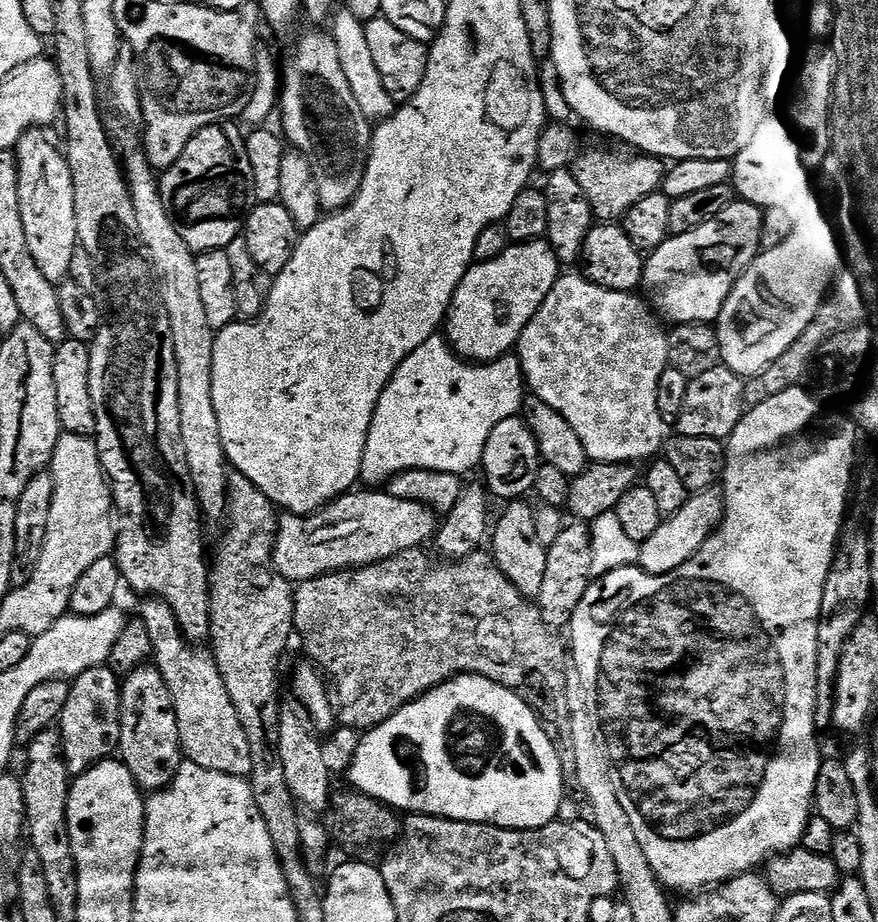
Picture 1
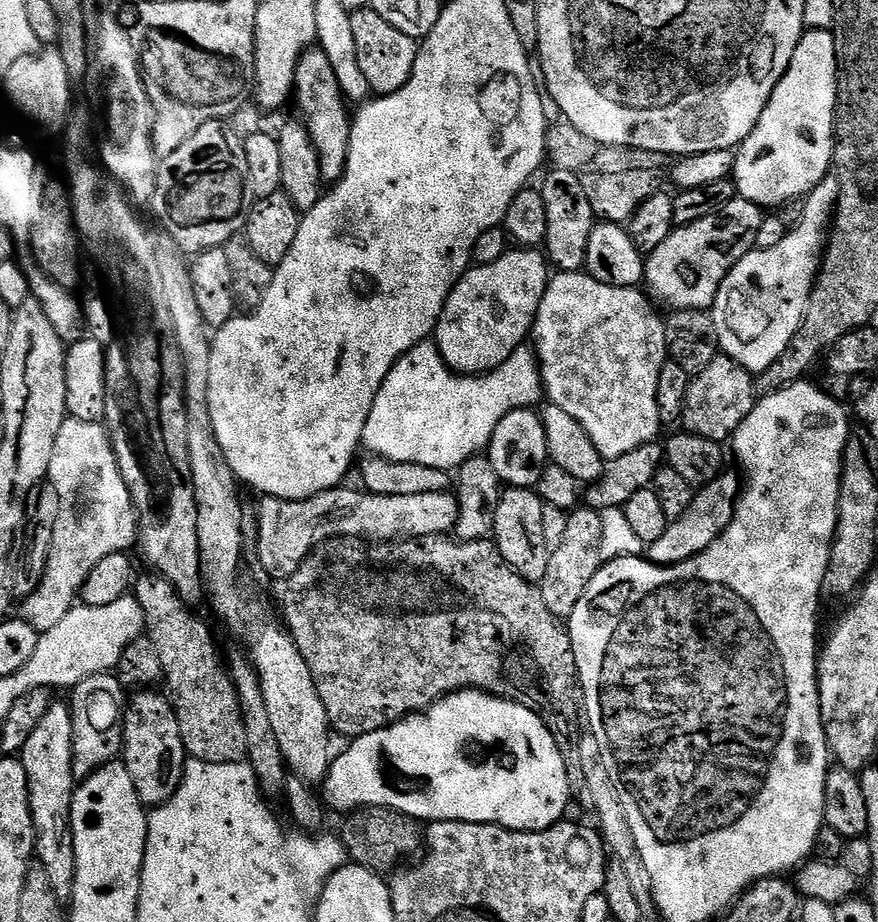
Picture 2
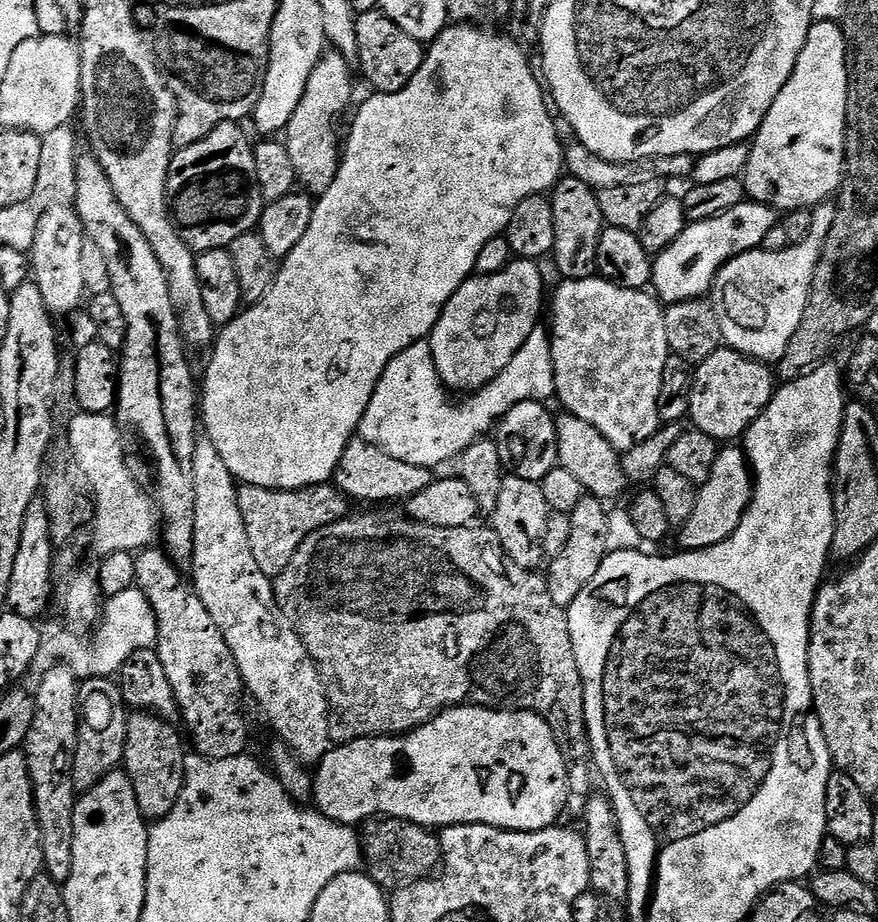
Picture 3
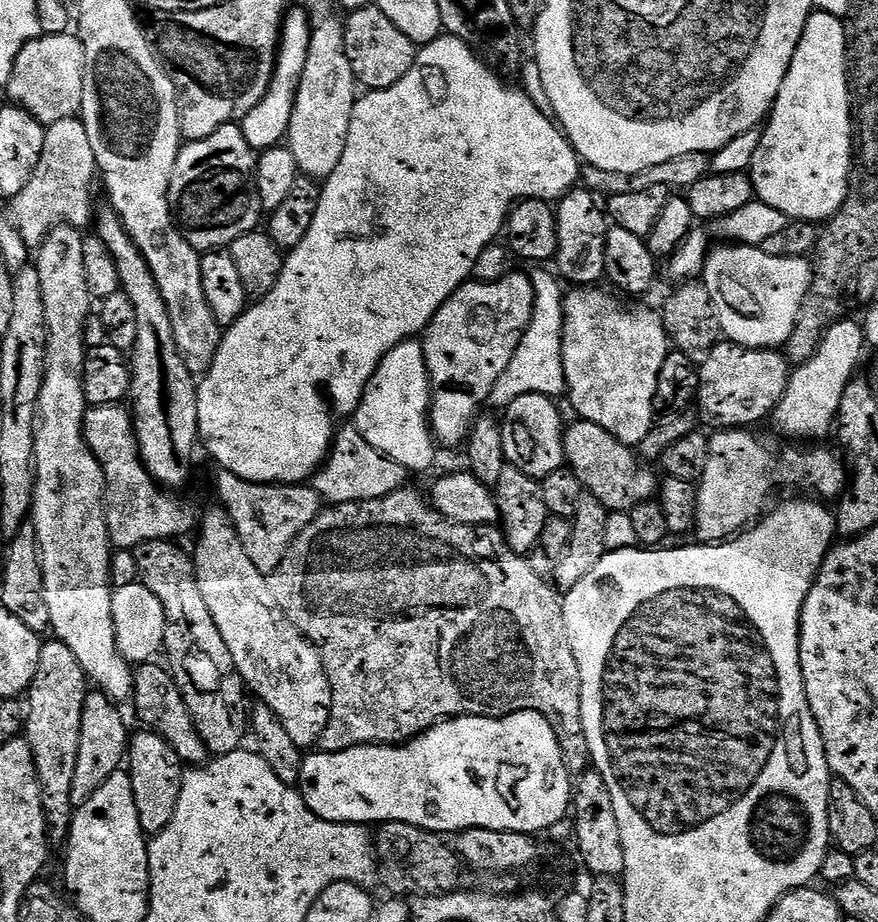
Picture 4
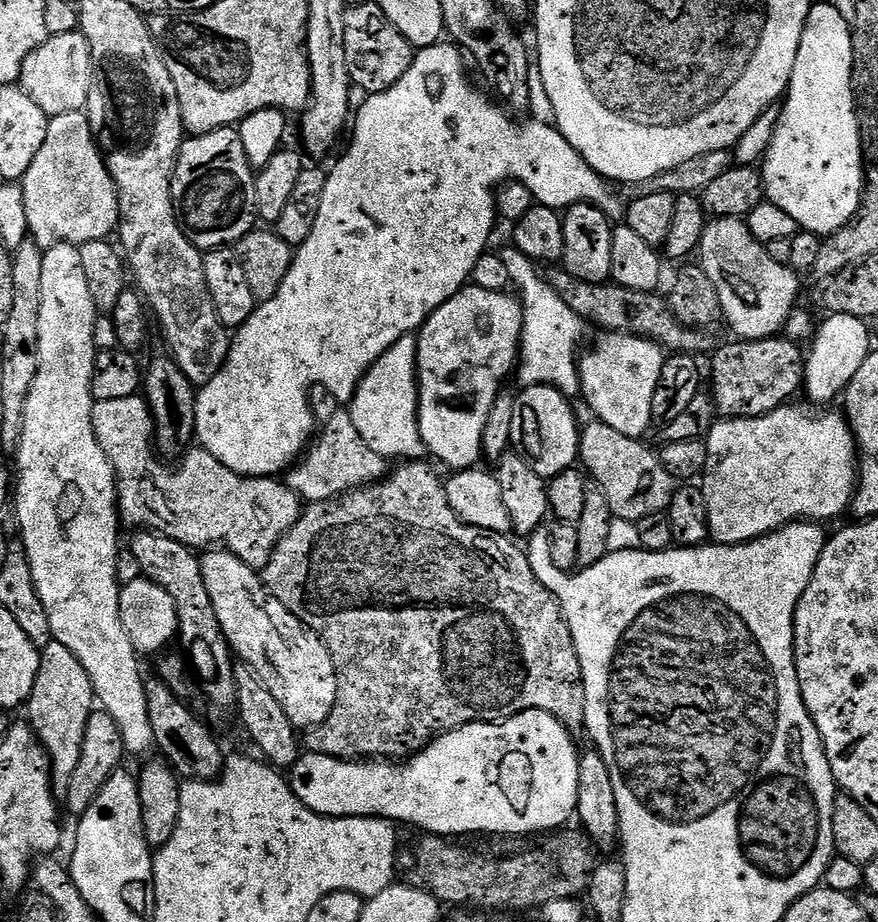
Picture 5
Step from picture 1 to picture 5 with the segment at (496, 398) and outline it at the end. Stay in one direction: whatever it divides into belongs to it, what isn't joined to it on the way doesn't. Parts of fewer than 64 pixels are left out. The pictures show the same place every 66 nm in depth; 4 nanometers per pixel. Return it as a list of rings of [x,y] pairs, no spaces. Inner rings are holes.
[[[509,247],[507,251],[506,259],[514,292],[525,311],[515,379],[520,379],[521,389],[545,384],[557,388],[569,398],[575,397],[580,387],[576,347],[584,336],[585,321],[581,320],[578,314],[574,314],[574,310],[570,310],[570,306],[562,302],[562,298],[558,298],[556,291],[548,285],[547,275],[541,271],[536,261],[526,258],[526,254],[522,254],[522,250],[517,248]],[[403,336],[368,368],[362,378],[354,398],[350,401],[350,411],[358,434],[366,441],[366,446],[374,454],[385,458],[401,456],[404,462],[416,462],[425,455],[426,449],[420,437],[420,427],[416,417],[416,403],[420,397],[416,383],[416,336]]]

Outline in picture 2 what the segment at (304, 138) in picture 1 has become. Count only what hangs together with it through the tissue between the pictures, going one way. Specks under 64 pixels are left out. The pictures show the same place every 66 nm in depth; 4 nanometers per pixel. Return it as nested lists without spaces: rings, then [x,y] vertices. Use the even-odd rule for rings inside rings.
[[[310,50],[305,53],[296,71],[296,87],[294,89],[294,104],[300,107],[305,116],[312,144],[320,155],[320,171],[329,181],[336,182],[345,174],[348,165],[348,153],[353,139],[353,117],[348,116],[349,105],[340,83],[334,72],[330,58],[322,50]]]

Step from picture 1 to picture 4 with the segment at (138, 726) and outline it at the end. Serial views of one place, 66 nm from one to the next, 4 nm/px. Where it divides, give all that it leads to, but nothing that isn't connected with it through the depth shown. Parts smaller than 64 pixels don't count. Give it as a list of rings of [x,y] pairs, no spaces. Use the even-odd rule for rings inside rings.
[[[140,731],[144,732],[137,736],[135,733],[128,745],[126,771],[134,786],[134,806],[138,806],[138,822],[145,837],[151,838],[170,826],[170,818],[174,818],[174,810],[178,810],[178,794],[182,794],[182,778],[186,765],[156,732]]]

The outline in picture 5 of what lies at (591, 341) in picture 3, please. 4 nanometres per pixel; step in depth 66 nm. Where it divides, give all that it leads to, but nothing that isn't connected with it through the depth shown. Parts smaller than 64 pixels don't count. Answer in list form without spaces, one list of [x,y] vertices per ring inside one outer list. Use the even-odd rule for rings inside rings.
[[[601,331],[596,345],[578,360],[580,370],[579,395],[584,395],[595,419],[600,420],[618,434],[643,437],[647,428],[653,427],[652,407],[658,378],[662,378],[665,349],[645,336],[630,336],[626,332]]]

